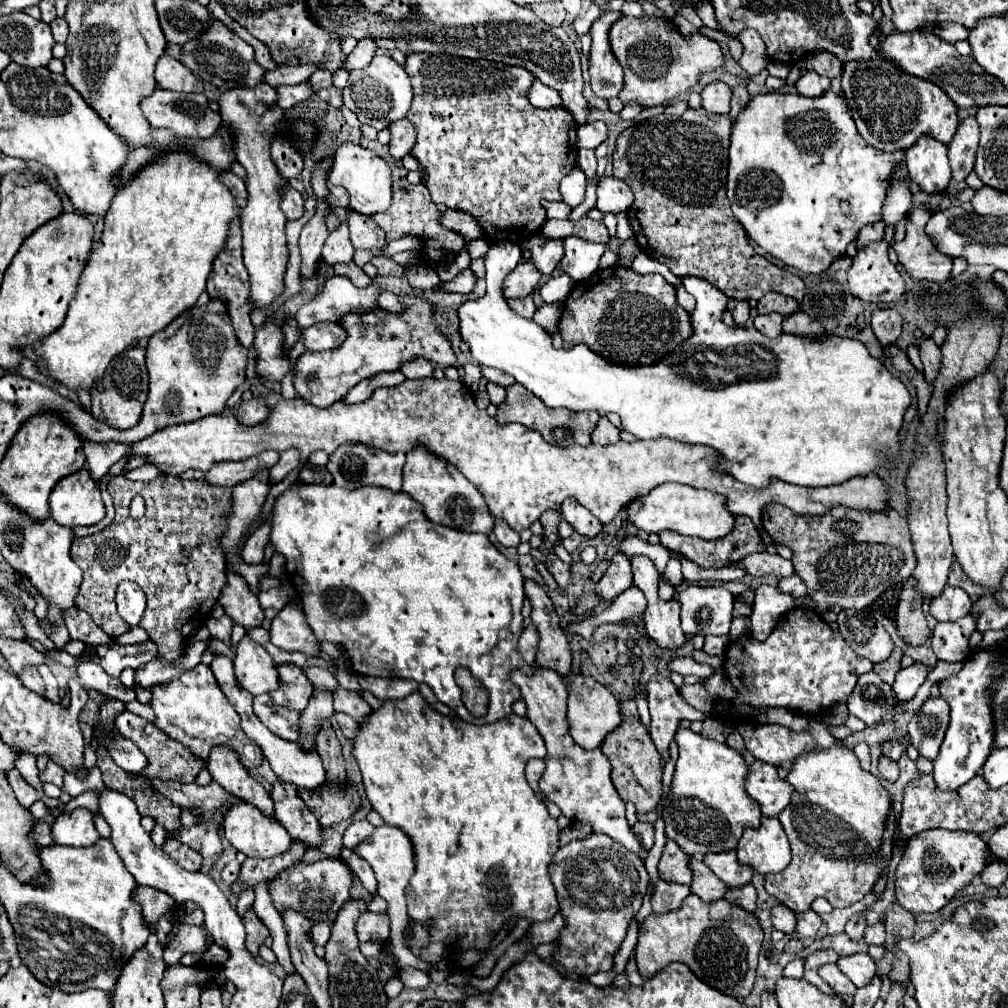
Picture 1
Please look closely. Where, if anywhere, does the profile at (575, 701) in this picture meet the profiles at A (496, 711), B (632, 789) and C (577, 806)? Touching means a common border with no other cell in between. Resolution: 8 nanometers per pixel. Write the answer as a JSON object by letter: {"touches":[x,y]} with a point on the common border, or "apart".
{"A":"apart","B":{"touches":[609,733]},"C":{"touches":[569,730]}}

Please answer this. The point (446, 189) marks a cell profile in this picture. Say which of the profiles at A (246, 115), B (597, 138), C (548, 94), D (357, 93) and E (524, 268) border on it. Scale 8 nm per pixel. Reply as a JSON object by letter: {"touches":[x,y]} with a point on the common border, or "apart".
{"A":"apart","B":{"touches":[576,138]},"C":{"touches":[536,105]},"D":{"touches":[412,90]},"E":"apart"}

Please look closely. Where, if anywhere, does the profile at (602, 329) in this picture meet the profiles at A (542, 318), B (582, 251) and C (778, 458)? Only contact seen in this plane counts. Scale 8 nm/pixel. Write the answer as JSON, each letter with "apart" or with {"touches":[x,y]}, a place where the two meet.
{"A":{"touches":[559,318]},"B":{"touches":[587,277]},"C":{"touches":[632,361]}}

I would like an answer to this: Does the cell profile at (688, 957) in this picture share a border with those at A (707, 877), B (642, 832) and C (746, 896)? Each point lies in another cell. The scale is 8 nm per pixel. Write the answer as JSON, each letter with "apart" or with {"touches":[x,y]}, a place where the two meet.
{"A":{"touches":[703,900]},"B":"apart","C":{"touches":[738,905]}}

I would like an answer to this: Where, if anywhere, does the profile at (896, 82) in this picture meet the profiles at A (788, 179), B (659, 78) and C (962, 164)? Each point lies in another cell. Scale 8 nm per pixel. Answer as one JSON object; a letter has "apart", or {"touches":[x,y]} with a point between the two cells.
{"A":{"touches":[861,134]},"B":"apart","C":{"touches":[954,133]}}

